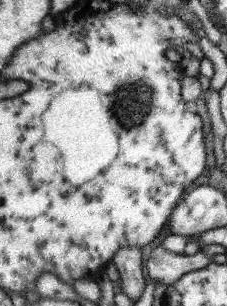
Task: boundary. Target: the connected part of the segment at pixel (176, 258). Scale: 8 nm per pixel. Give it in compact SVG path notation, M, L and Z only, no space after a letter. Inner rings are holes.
M159 244L149 252L144 272L145 277L155 284L170 285L182 274L206 267L210 262L211 259L205 256L185 257L169 253Z

